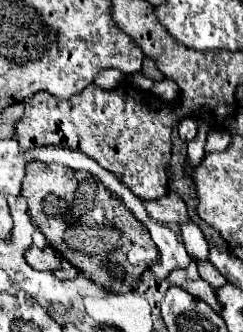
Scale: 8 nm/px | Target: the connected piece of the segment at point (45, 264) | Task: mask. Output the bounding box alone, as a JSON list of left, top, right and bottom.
[25,246,61,270]

